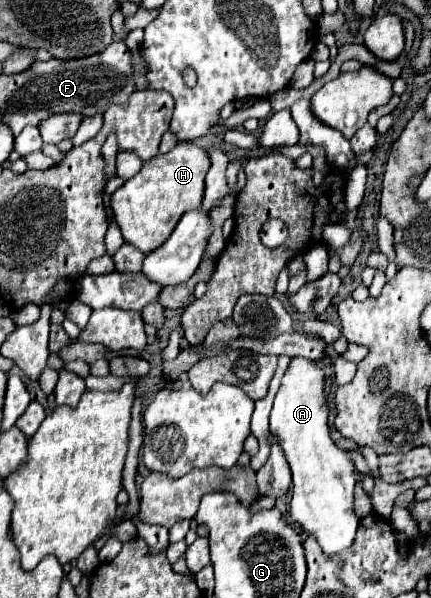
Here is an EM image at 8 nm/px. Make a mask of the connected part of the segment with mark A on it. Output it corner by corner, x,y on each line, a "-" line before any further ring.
295,356
287,366
271,410
271,434
283,448
293,472
293,498
289,514
305,534
313,534
323,552
341,552
355,538
359,518
353,512
355,464
335,446
327,426
329,400
325,396
325,372
311,360

